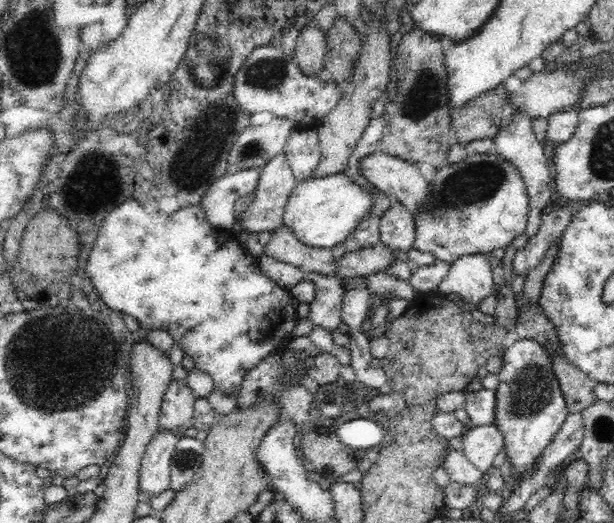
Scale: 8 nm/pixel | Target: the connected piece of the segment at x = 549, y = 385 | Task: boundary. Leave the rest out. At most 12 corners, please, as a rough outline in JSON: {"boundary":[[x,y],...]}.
{"boundary":[[532,338],[502,354],[495,422],[513,481],[569,415]]}

